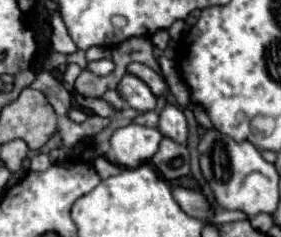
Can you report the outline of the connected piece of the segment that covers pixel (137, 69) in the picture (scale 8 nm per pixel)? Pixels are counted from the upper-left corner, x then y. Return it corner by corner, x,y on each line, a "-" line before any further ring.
129,63
127,73
131,73
131,75
135,75
135,77
143,79
143,81
149,85
149,89
153,91
153,95
155,95
155,97
163,95
163,93
165,93
165,89
167,89
167,85
165,85
163,77
161,77
157,71
153,71
151,67
143,65
143,63

